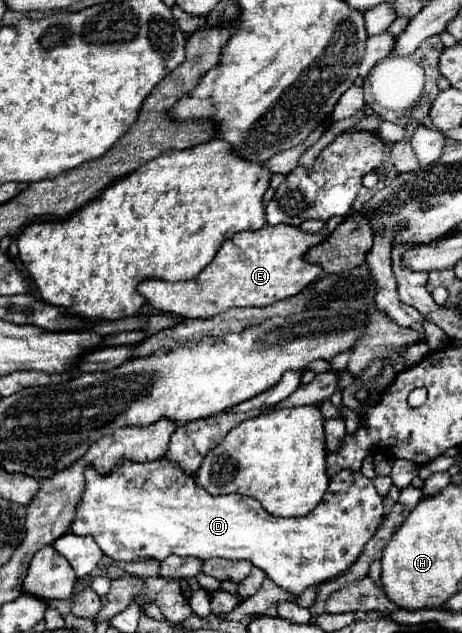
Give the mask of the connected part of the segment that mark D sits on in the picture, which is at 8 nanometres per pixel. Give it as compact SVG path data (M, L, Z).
M158 458L154 462L122 460L118 468L108 474L100 474L92 464L88 464L88 468L84 470L84 478L86 486L82 500L76 506L72 532L78 536L94 536L106 556L124 562L136 562L144 558L164 560L170 554L196 556L200 560L250 560L256 568L264 570L268 578L272 578L278 586L290 590L292 594L302 594L308 586L322 584L346 572L360 556L364 544L372 538L374 530L382 524L384 518L384 498L376 492L370 478L354 470L342 470L332 476L328 488L330 492L326 492L326 498L302 518L272 516L262 508L258 500L240 494L210 496L196 484L194 474L184 472L168 458Z

